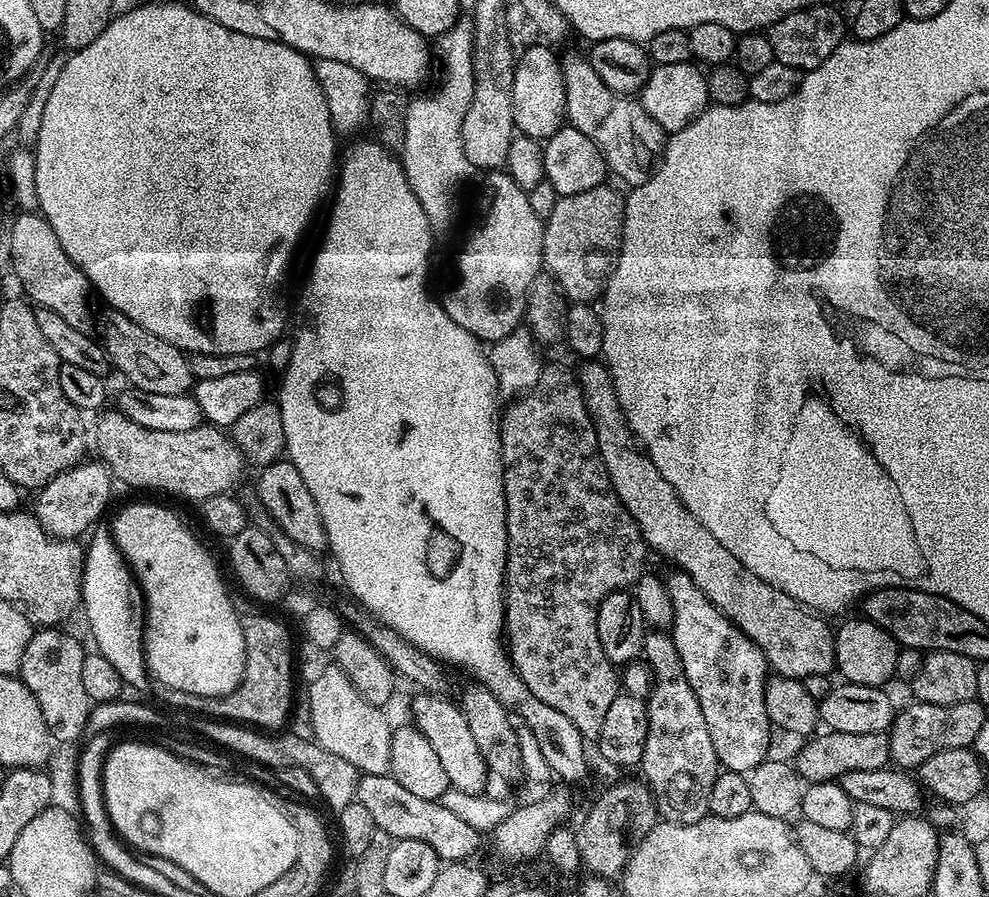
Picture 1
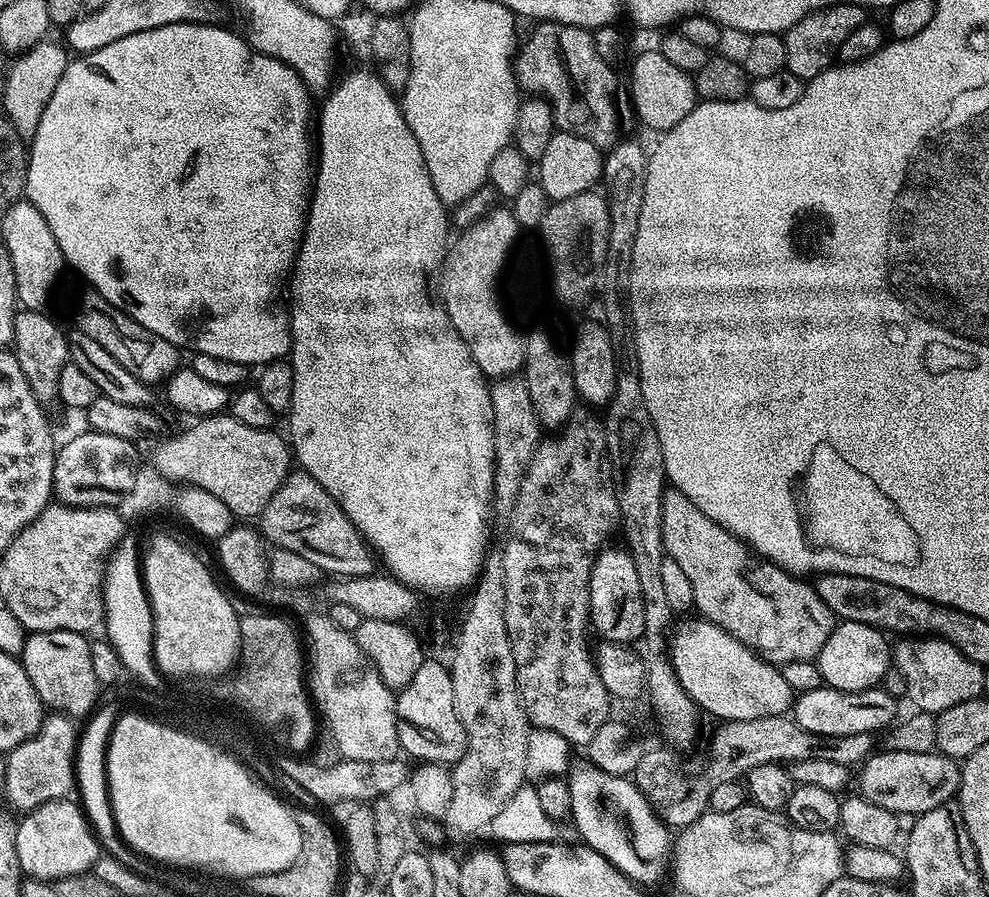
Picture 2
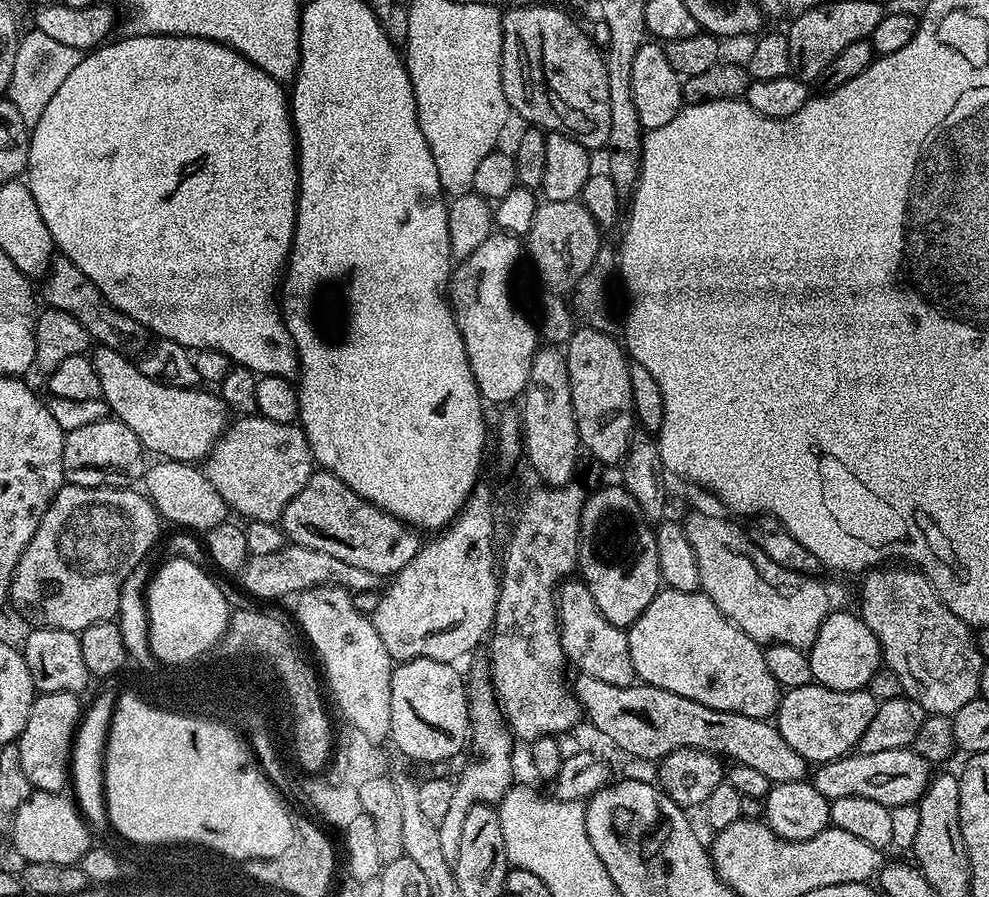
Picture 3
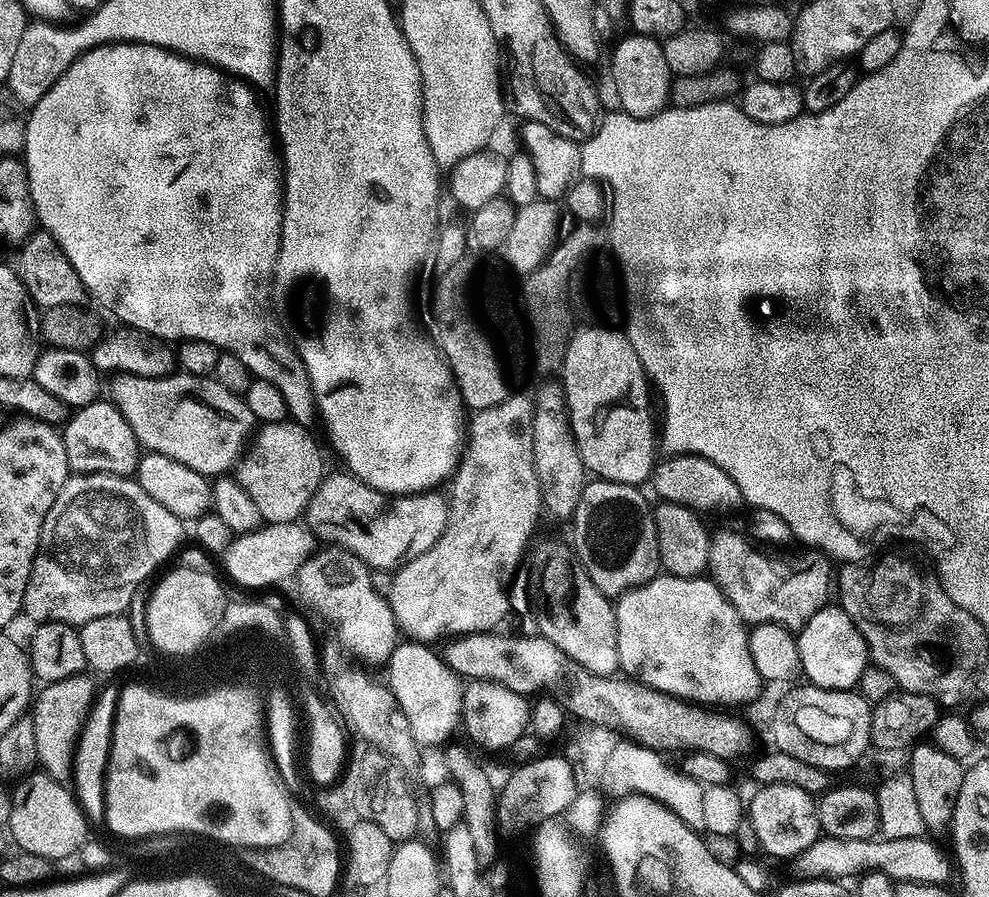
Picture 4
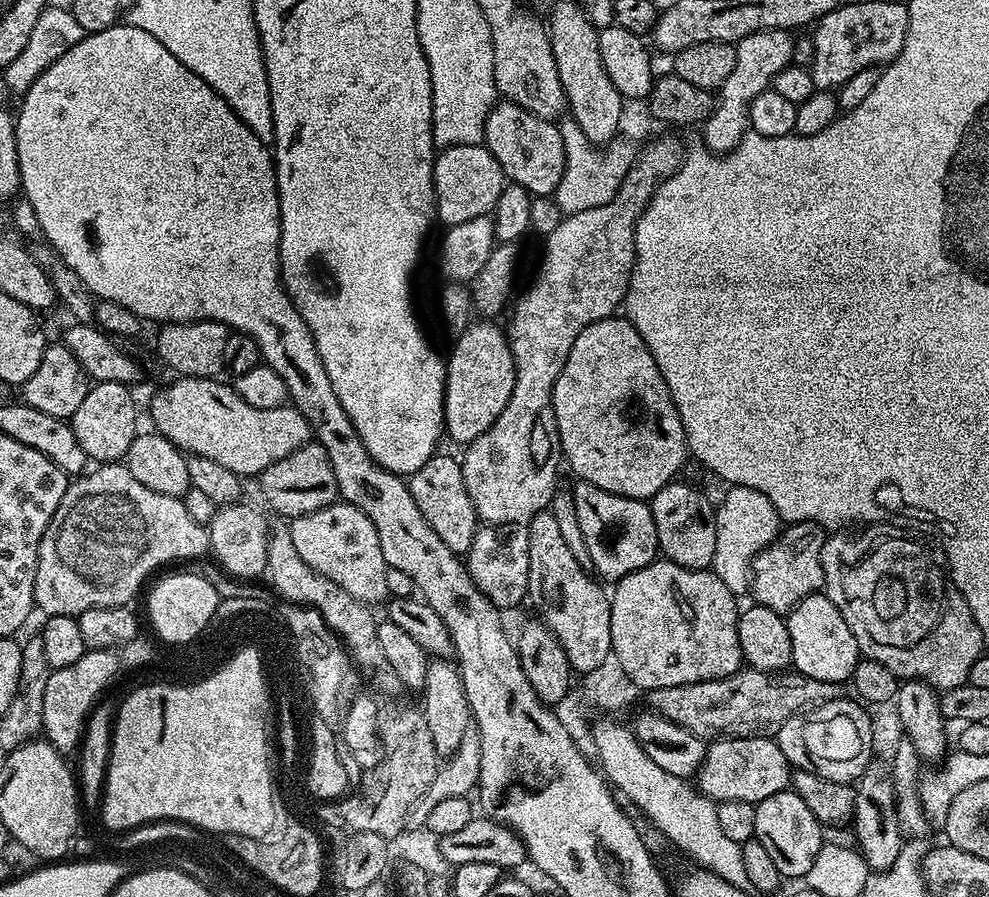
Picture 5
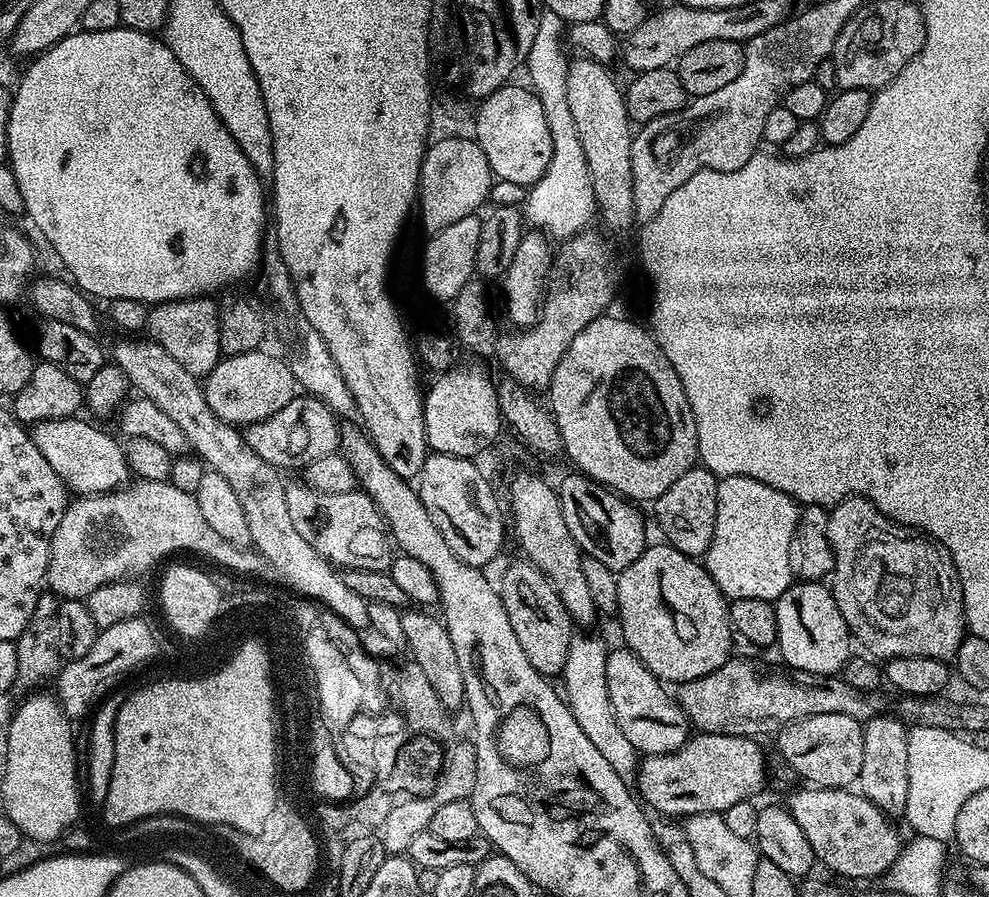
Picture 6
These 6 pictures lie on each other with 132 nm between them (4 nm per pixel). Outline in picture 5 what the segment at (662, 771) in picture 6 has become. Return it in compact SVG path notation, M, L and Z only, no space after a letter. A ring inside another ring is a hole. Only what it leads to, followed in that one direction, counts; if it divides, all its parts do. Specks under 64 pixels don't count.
M734 736L716 738L707 745L704 761L698 773L699 791L714 801L737 800L761 804L770 794L778 794L789 787L793 769L786 754L782 754L775 739L763 736Z

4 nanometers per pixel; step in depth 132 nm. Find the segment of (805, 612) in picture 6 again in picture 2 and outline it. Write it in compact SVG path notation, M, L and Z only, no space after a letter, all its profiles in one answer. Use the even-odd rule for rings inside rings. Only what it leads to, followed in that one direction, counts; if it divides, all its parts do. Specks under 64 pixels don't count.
M845 620L837 623L830 638L826 638L826 646L822 646L820 655L815 659L824 684L843 692L857 692L877 687L894 660L894 652L890 644L888 648L888 640L889 637L880 629L871 628L862 622Z

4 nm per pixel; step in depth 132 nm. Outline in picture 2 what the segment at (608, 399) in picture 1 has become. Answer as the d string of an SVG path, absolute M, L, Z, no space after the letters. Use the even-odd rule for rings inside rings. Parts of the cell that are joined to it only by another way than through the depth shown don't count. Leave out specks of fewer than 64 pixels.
M669 487L663 493L661 502L661 540L664 543L664 551L667 556L674 558L674 562L678 562L678 567L686 573L690 587L694 589L695 611L714 626L738 638L738 642L745 644L770 664L783 666L803 660L815 661L822 646L826 646L826 638L830 638L832 629L838 623L830 606L826 606L826 602L818 598L815 587L809 581L808 584L804 581L807 579L797 578L777 564L757 562L749 555L747 544L722 526L718 526L718 522L706 518L706 514L702 514L702 510L698 510L698 506L694 506L694 502L690 502L690 498L686 498L686 494L682 494L677 488Z

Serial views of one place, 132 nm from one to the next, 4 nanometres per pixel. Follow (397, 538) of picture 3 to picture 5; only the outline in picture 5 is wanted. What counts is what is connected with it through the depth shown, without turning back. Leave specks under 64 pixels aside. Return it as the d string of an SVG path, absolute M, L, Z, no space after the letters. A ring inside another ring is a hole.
M434 454L417 472L412 473L407 486L412 491L418 510L422 510L426 522L430 522L434 534L438 534L438 538L442 538L442 542L446 542L452 552L467 554L472 548L478 527L476 507L471 494L466 490L460 460L457 457L440 455Z

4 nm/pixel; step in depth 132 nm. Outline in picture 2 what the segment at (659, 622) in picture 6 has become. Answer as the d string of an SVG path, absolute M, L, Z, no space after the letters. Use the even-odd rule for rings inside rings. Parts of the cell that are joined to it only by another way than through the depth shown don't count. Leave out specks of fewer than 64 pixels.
M703 618L695 619L689 624L682 625L680 629L679 627L675 629L676 636L674 632L670 640L670 659L686 694L690 694L690 698L701 713L709 712L710 715L717 716L717 721L723 722L783 716L793 707L793 690L787 685L786 678L777 665L768 663L745 644L738 642L738 638L714 626L710 621Z

